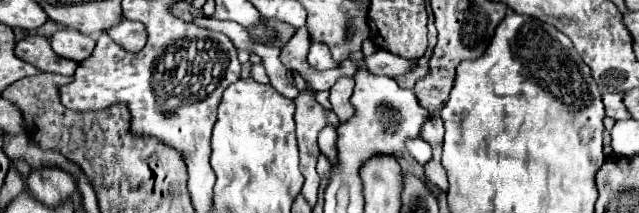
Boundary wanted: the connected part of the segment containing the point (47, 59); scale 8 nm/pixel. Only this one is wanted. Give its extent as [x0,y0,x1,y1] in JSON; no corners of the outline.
[16,34,76,76]

